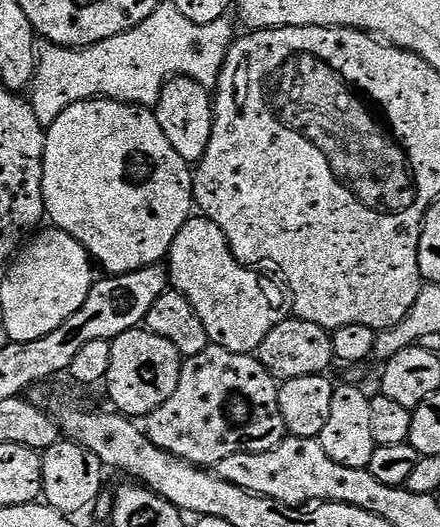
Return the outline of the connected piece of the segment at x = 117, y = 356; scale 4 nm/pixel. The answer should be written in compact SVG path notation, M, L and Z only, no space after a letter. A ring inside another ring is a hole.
M144 327L129 329L124 335L110 342L112 363L108 363L108 375L104 388L110 392L110 401L117 412L131 419L145 419L156 407L172 399L176 383L180 383L183 358L160 335L150 333Z

